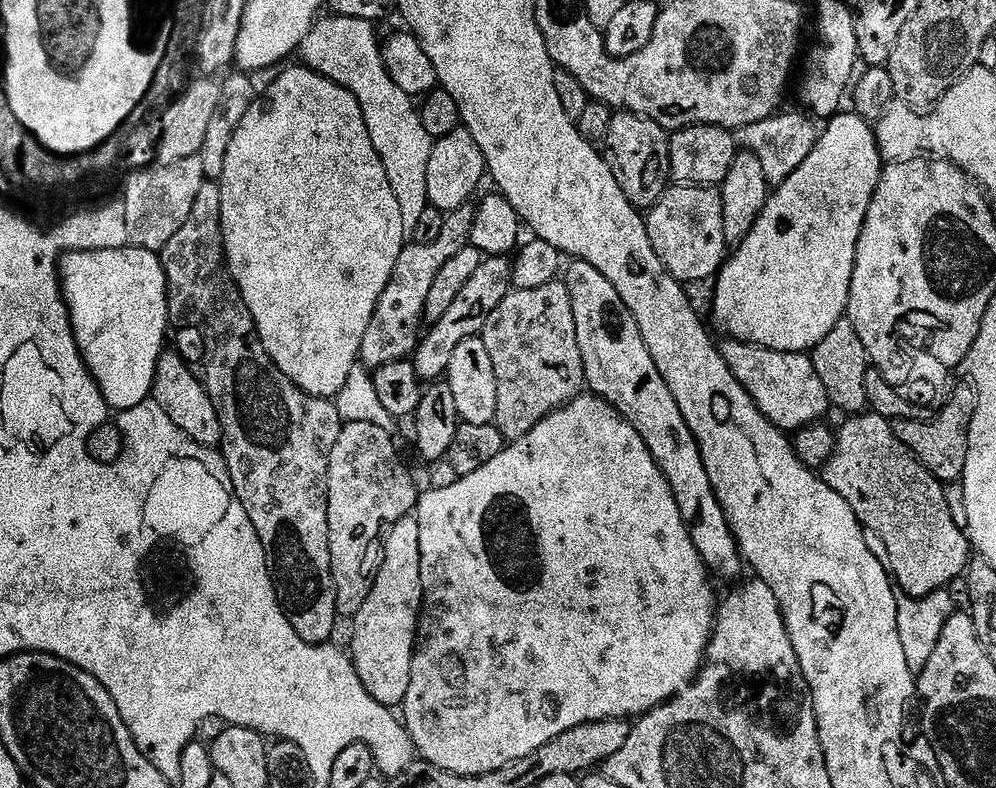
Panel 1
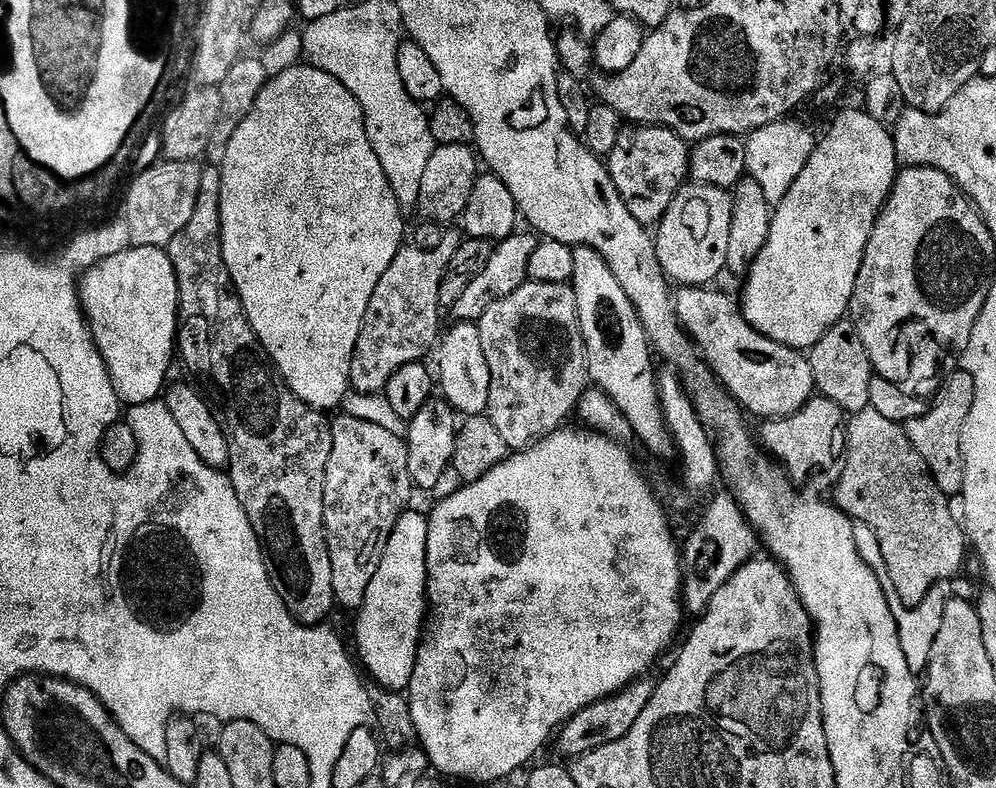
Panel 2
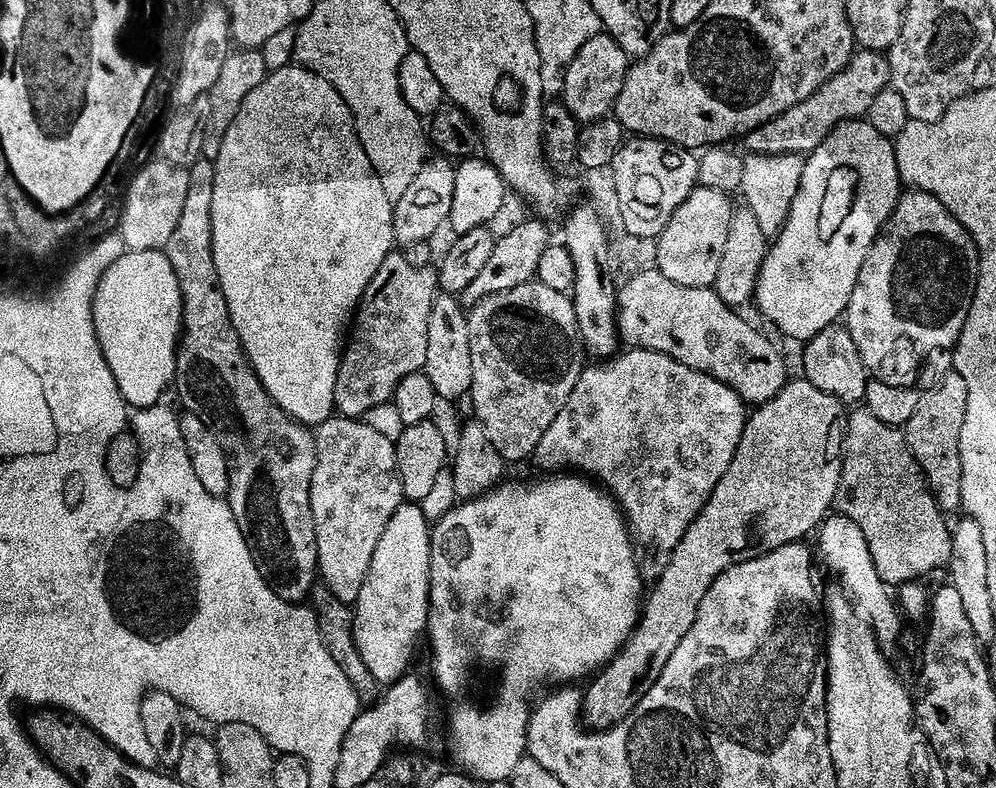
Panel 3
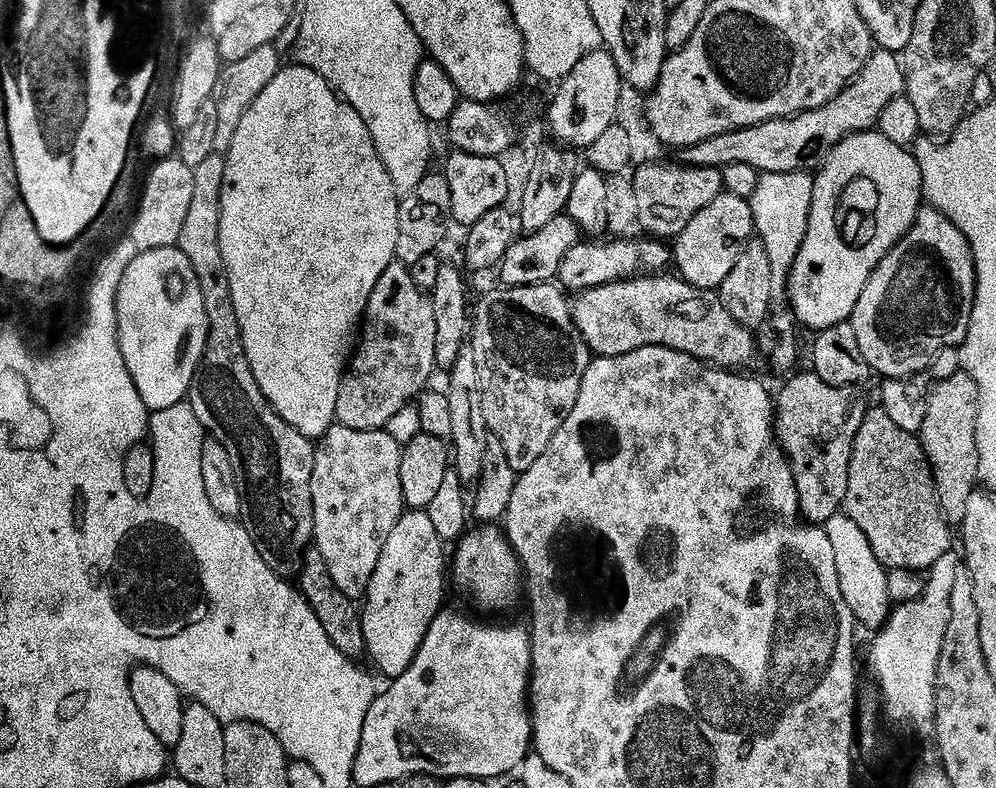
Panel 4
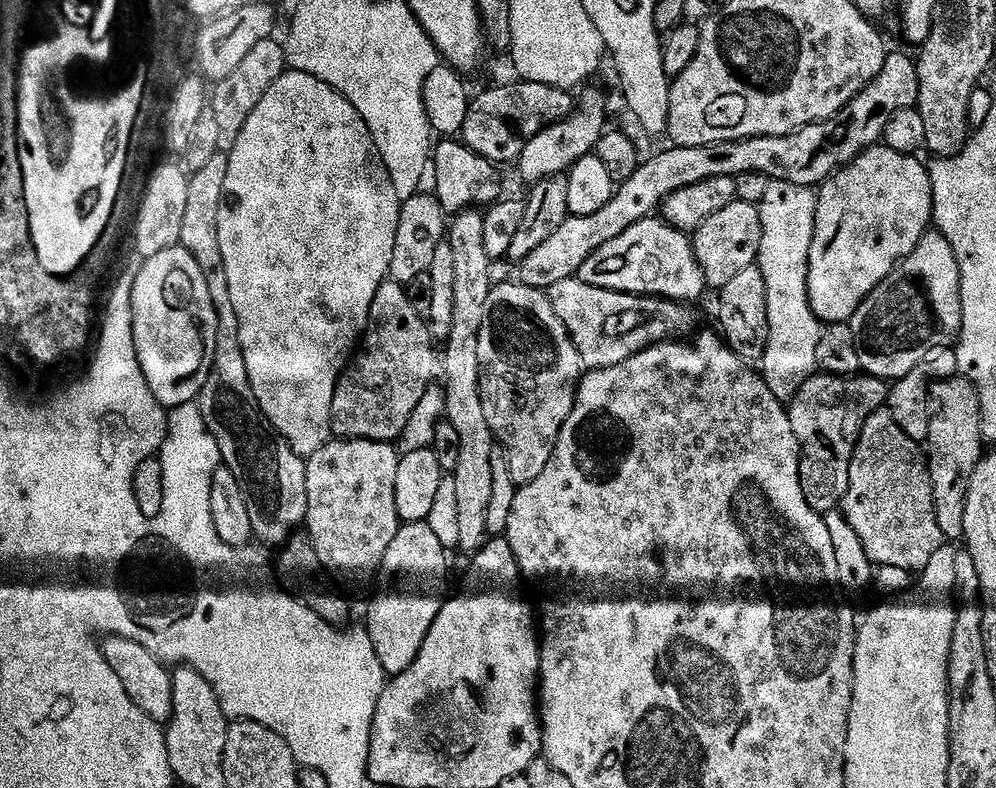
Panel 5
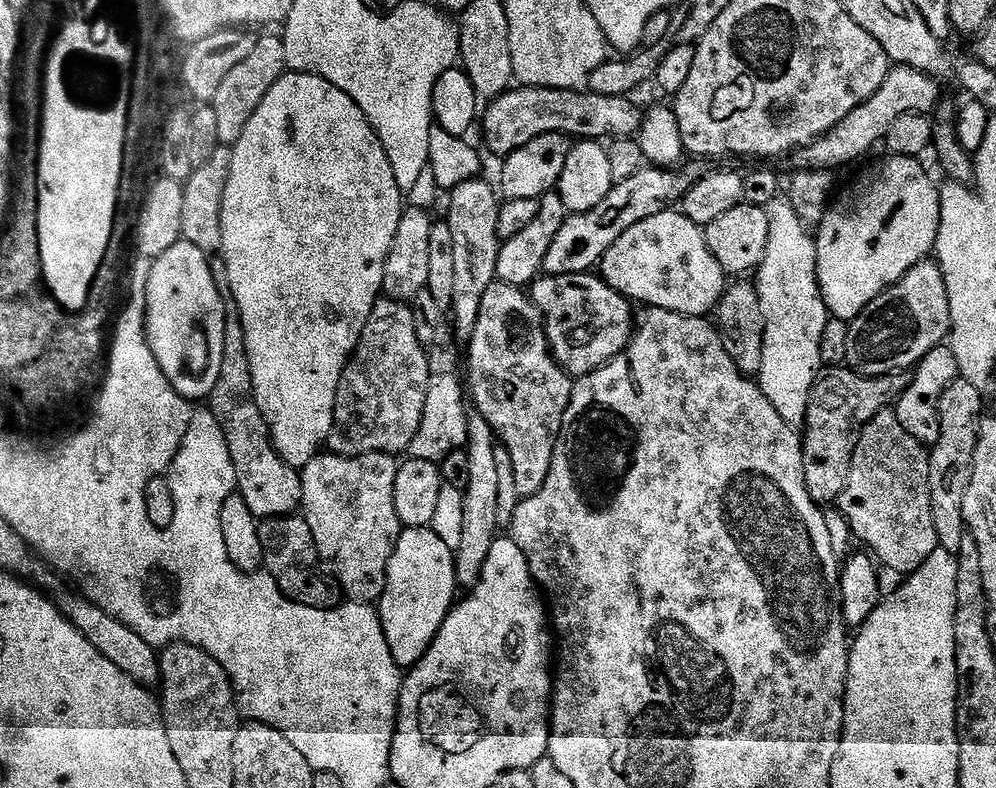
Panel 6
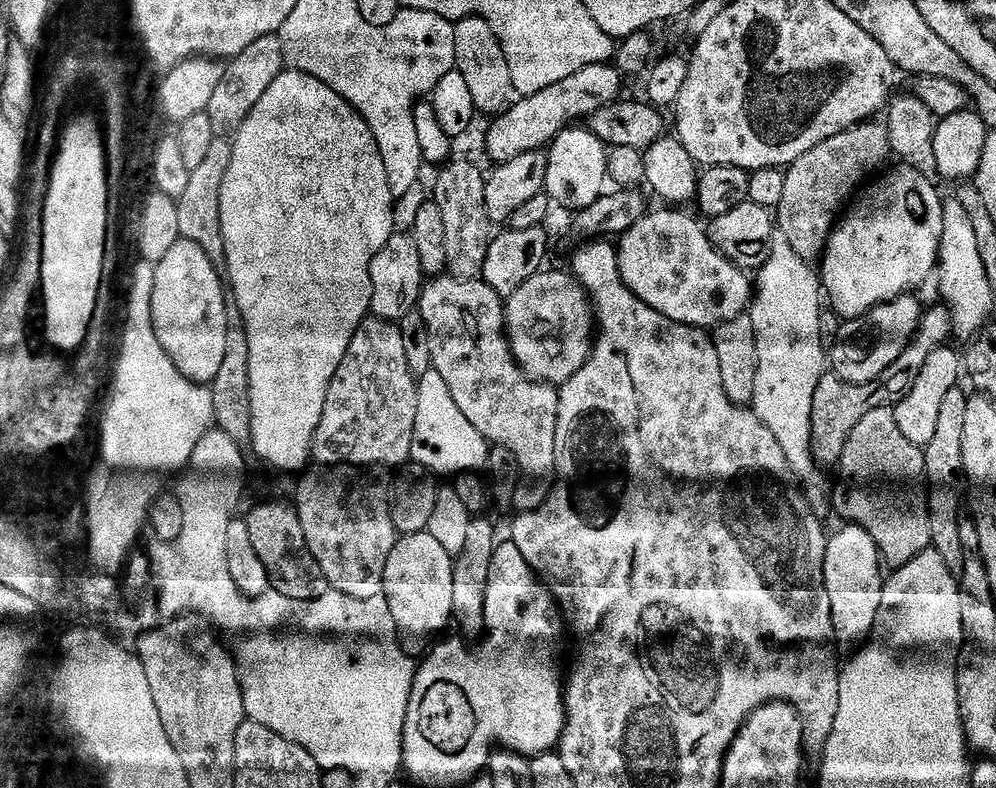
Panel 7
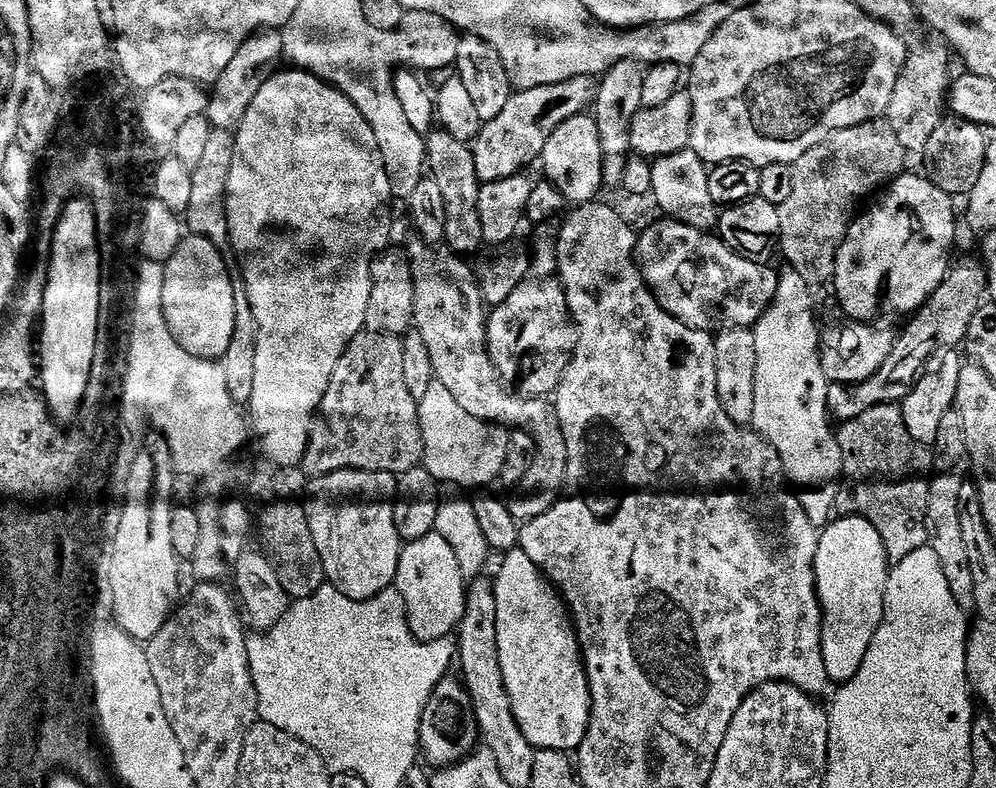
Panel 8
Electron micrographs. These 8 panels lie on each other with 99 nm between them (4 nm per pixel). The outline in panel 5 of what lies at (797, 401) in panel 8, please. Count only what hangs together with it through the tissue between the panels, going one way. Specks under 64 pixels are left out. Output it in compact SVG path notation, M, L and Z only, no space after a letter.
M774 180L766 186L766 198L762 198L758 206L762 218L762 246L756 264L762 270L762 278L766 282L766 318L770 322L770 338L764 351L762 375L766 386L770 386L770 394L774 394L774 398L781 402L791 402L800 387L818 372L816 363L822 321L814 314L808 297L808 263L810 246L814 242L816 197L817 193L806 186Z

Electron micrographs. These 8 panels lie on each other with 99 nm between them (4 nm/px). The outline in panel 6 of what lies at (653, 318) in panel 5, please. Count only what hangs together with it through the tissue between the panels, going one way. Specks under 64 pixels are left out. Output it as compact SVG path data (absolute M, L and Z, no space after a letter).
M586 272L562 274L561 276L541 275L530 285L530 299L535 304L541 320L544 321L544 333L548 336L548 346L552 349L552 357L573 378L588 376L594 370L598 370L606 362L614 359L628 345L630 301L627 296L612 289L599 275Z

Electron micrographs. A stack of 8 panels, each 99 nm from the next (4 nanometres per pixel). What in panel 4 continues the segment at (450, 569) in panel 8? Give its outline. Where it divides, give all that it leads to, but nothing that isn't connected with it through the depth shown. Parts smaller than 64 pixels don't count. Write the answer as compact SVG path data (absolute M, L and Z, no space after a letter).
M408 510L404 517L390 530L390 538L386 538L386 546L382 550L382 558L378 558L378 566L374 570L374 578L368 587L368 594L362 601L362 630L365 634L367 655L372 655L376 668L387 678L395 678L410 670L410 662L418 658L418 650L428 633L428 627L442 610L440 604L444 600L444 576L446 580L446 560L444 564L445 541L441 540L438 530L434 530L434 522L430 522L427 511Z

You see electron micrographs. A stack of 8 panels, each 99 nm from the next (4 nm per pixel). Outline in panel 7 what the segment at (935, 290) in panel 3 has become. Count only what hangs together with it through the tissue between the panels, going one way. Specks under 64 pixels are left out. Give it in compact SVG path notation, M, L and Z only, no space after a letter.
M905 294L871 308L864 316L847 321L830 348L830 368L840 380L851 384L869 384L877 380L906 350L920 329L922 307L915 295Z

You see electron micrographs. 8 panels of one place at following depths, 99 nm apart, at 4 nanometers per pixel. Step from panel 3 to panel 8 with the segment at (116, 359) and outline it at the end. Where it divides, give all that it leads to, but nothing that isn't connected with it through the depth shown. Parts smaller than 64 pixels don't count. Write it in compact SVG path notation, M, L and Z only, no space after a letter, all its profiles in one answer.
M191 234L185 235L181 239L178 250L174 250L174 254L164 264L164 285L162 286L162 310L166 314L166 326L170 328L170 334L174 336L178 342L178 346L182 346L182 350L186 350L190 354L199 358L199 360L215 360L217 362L223 360L226 354L226 349L230 346L230 338L234 338L234 279L233 273L228 273L230 267L229 261L222 258L222 254L218 254L218 250L210 242L206 242L206 238L194 236Z

